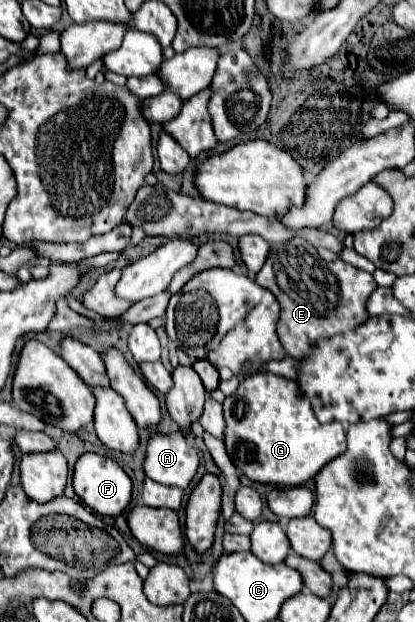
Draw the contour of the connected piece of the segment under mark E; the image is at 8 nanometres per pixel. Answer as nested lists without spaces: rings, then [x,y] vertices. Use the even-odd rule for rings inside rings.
[[[303,238],[271,244],[265,266],[257,272],[255,282],[271,290],[279,302],[281,312],[277,336],[285,352],[293,358],[303,358],[319,338],[355,330],[361,322],[365,322],[369,318],[365,312],[365,302],[377,288],[369,272],[353,268],[341,258],[335,262],[325,262],[317,254],[317,248]]]

